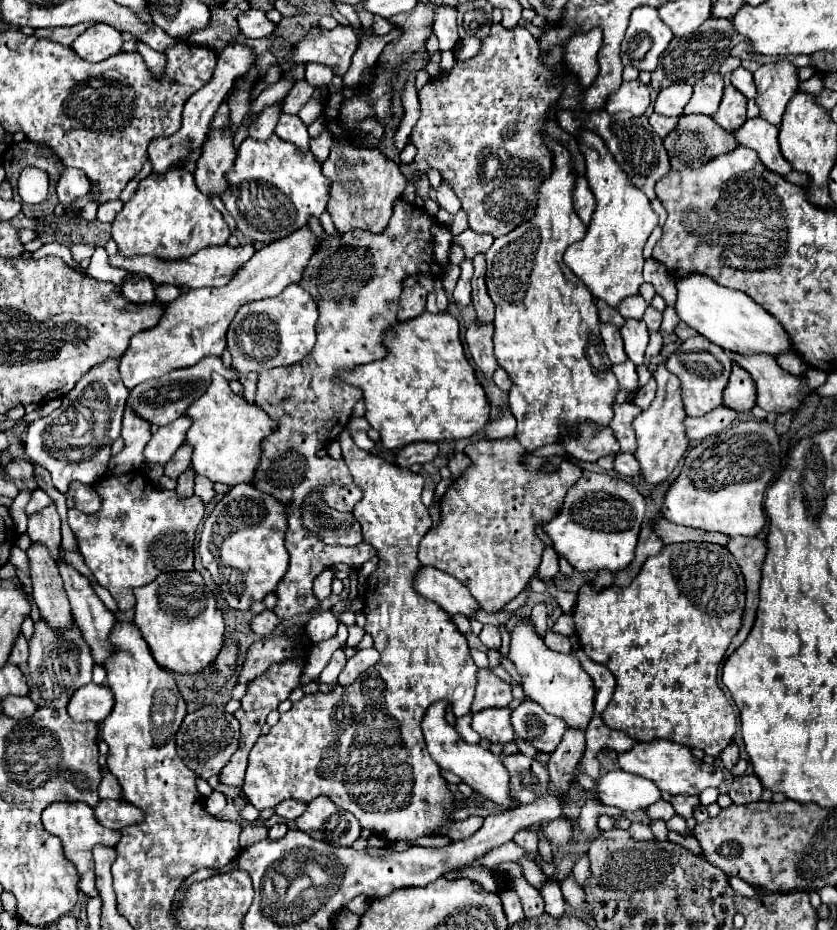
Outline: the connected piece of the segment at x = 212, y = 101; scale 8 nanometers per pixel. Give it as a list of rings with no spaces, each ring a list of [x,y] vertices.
[[[240,42],[228,44],[228,46],[218,54],[218,64],[216,64],[216,70],[214,70],[212,80],[210,80],[204,88],[200,88],[194,96],[190,96],[190,100],[188,100],[186,106],[184,106],[180,132],[176,132],[174,136],[168,136],[168,138],[158,136],[158,138],[154,138],[154,140],[150,142],[148,154],[150,154],[150,160],[152,160],[154,172],[158,172],[158,174],[166,172],[166,170],[168,170],[170,166],[174,166],[178,160],[186,158],[186,156],[190,154],[190,150],[194,150],[194,148],[198,148],[198,146],[202,144],[202,140],[204,140],[204,136],[206,136],[206,132],[208,132],[208,126],[210,126],[210,122],[212,122],[214,112],[218,110],[218,106],[222,104],[222,100],[228,96],[228,92],[232,90],[234,82],[236,82],[238,78],[242,78],[242,76],[252,68],[254,62],[256,62],[254,50],[252,50],[248,44],[240,44]]]

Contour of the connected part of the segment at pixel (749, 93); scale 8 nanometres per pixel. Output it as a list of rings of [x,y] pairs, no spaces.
[[[738,66],[738,68],[732,72],[730,80],[732,80],[732,86],[738,88],[746,98],[754,98],[754,96],[756,96],[756,86],[754,86],[754,82],[752,82],[752,72],[750,72],[750,70],[744,70],[742,66]]]

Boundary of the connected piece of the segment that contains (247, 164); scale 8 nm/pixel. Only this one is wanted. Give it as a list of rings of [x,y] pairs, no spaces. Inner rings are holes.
[[[274,134],[264,142],[246,138],[226,180],[228,190],[222,196],[226,210],[234,216],[238,230],[244,236],[264,244],[296,232],[310,216],[318,218],[326,210],[330,196],[330,180],[322,174],[314,154],[300,152]]]

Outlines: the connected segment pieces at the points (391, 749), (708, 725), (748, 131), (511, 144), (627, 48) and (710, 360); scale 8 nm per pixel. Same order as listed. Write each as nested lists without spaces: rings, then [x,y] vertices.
[[[346,430],[338,436],[338,442],[354,482],[364,492],[364,498],[354,506],[354,516],[362,526],[362,538],[378,552],[378,568],[366,582],[364,630],[374,638],[374,648],[380,652],[380,660],[354,684],[336,684],[328,694],[318,692],[304,696],[292,706],[292,710],[280,714],[278,724],[270,728],[270,734],[260,736],[250,752],[244,794],[258,812],[274,808],[286,798],[310,802],[316,796],[326,794],[334,804],[338,804],[338,808],[352,812],[364,828],[374,828],[388,840],[416,840],[426,836],[430,830],[452,822],[448,818],[448,814],[452,814],[452,794],[446,780],[440,776],[440,768],[426,752],[420,722],[434,700],[448,700],[456,718],[470,712],[478,668],[470,656],[466,638],[458,632],[450,614],[414,590],[414,578],[422,568],[418,560],[418,544],[432,526],[428,508],[420,500],[424,478],[408,468],[398,468],[380,456],[360,450]]]
[[[686,542],[686,544],[668,544],[664,550],[656,556],[650,556],[640,574],[632,580],[628,588],[606,588],[602,592],[594,592],[590,584],[584,584],[578,592],[578,602],[574,606],[574,622],[576,622],[576,634],[580,638],[582,650],[588,658],[592,658],[598,664],[604,664],[616,678],[616,692],[608,704],[608,708],[602,714],[602,720],[608,728],[622,730],[636,742],[652,742],[652,740],[670,740],[684,744],[688,748],[700,748],[710,756],[718,756],[722,748],[732,740],[736,732],[736,712],[728,704],[724,692],[718,686],[718,666],[732,642],[732,636],[738,634],[742,626],[742,614],[744,614],[744,600],[746,600],[746,588],[744,588],[744,576],[740,572],[740,566],[736,564],[734,556],[728,552],[728,548],[718,546],[718,544],[706,544],[706,542]]]
[[[754,118],[754,120],[746,120],[736,132],[734,132],[736,140],[746,146],[752,148],[760,162],[778,174],[786,174],[790,172],[790,164],[786,164],[784,156],[780,154],[780,146],[778,146],[778,128],[768,124],[764,118]]]
[[[492,24],[490,34],[482,38],[482,46],[476,56],[466,62],[456,62],[448,74],[438,74],[428,78],[428,82],[418,90],[420,118],[416,122],[416,132],[410,134],[410,144],[416,146],[414,164],[402,165],[401,171],[408,184],[402,192],[402,200],[414,204],[418,172],[426,174],[430,168],[438,170],[442,180],[450,184],[454,194],[462,200],[462,210],[468,214],[468,224],[474,232],[488,232],[494,238],[508,234],[518,224],[530,220],[536,212],[534,192],[552,174],[554,154],[544,144],[542,136],[554,130],[554,140],[566,146],[572,158],[572,172],[584,176],[584,156],[578,150],[576,136],[564,132],[556,122],[548,120],[548,112],[558,104],[562,96],[562,86],[554,84],[554,72],[540,62],[540,46],[534,36],[516,26],[512,30],[502,24]]]
[[[638,6],[622,40],[622,62],[638,70],[652,72],[660,54],[672,40],[672,30],[660,20],[658,10],[650,6]]]
[[[704,336],[688,338],[674,354],[670,354],[666,366],[682,382],[682,400],[688,416],[704,416],[722,404],[722,390],[728,384],[732,368],[732,362],[722,348],[710,344],[710,340],[706,340]]]

